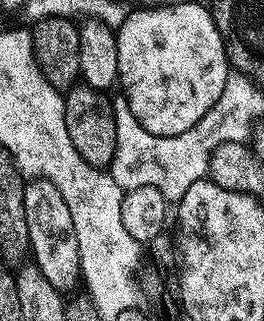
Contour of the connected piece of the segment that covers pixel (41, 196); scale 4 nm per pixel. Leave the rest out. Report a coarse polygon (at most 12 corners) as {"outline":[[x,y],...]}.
{"outline":[[43,178],[24,190],[30,255],[59,290],[79,283],[76,226]]}

